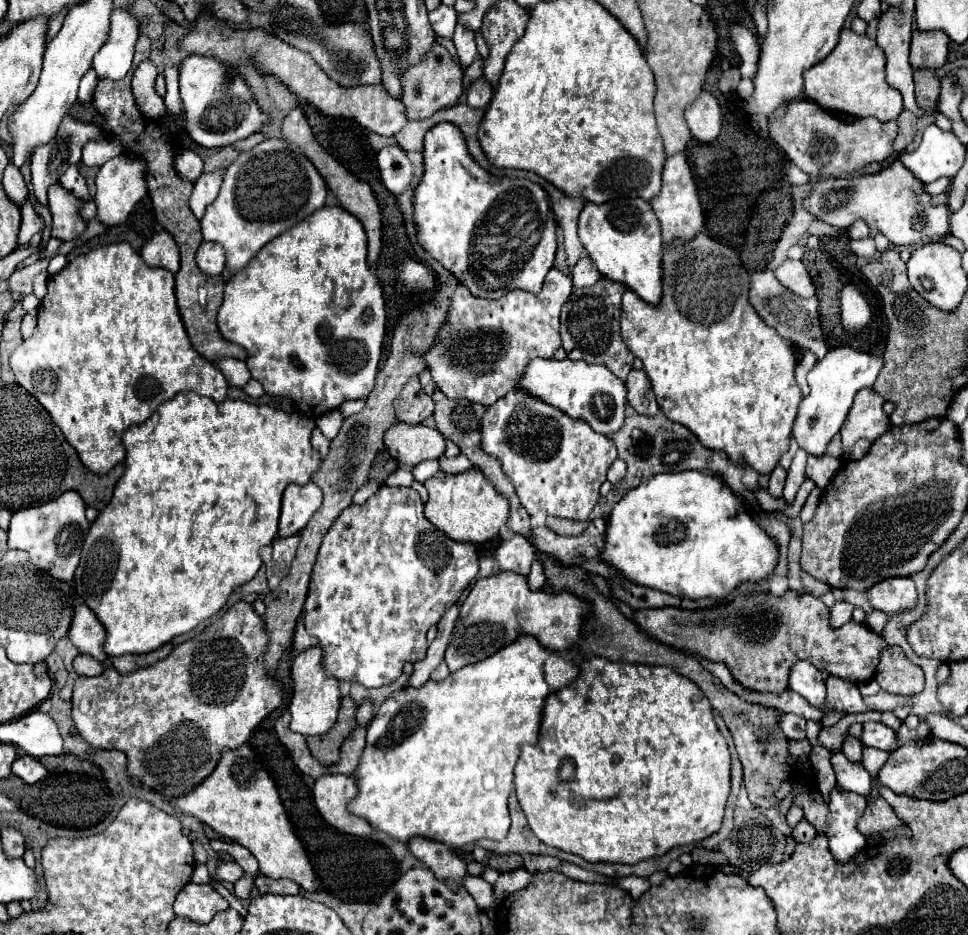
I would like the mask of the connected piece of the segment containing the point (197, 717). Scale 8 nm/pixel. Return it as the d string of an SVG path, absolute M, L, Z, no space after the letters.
M238 601L216 623L208 625L194 639L176 645L170 655L156 665L130 675L120 675L112 667L104 669L98 677L78 677L72 697L74 725L90 745L124 751L128 757L128 775L146 789L166 799L180 795L212 773L224 747L236 749L246 743L254 727L282 705L282 689L262 667L266 643L262 617L250 603Z

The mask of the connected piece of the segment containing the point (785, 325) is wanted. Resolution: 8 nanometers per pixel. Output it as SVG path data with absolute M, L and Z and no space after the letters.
M770 269L766 271L756 271L752 275L752 287L750 287L750 303L754 305L754 309L758 311L758 315L764 319L766 325L774 327L778 331L778 335L782 339L786 339L788 343L802 347L804 351L812 351L818 359L824 355L824 351L828 351L826 343L824 343L824 333L820 327L820 319L818 319L818 297L810 297L804 299L796 293L792 293L790 289L786 289Z

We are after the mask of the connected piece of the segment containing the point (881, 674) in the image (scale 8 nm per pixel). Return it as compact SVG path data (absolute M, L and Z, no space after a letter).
M888 647L880 655L880 665L874 679L884 691L914 695L924 689L924 673L918 665L908 661L900 647Z

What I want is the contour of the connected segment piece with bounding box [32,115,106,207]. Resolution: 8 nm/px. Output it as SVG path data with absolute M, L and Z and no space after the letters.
M68 115L62 121L56 137L50 143L46 143L46 145L42 145L34 151L34 155L32 155L32 187L34 187L34 195L36 195L40 205L44 205L44 207L48 205L48 199L46 199L48 187L58 183L60 175L68 169L68 165L78 165L80 163L82 149L90 141L106 141L106 133L104 133L102 125L82 123L82 121L76 121L72 115Z

